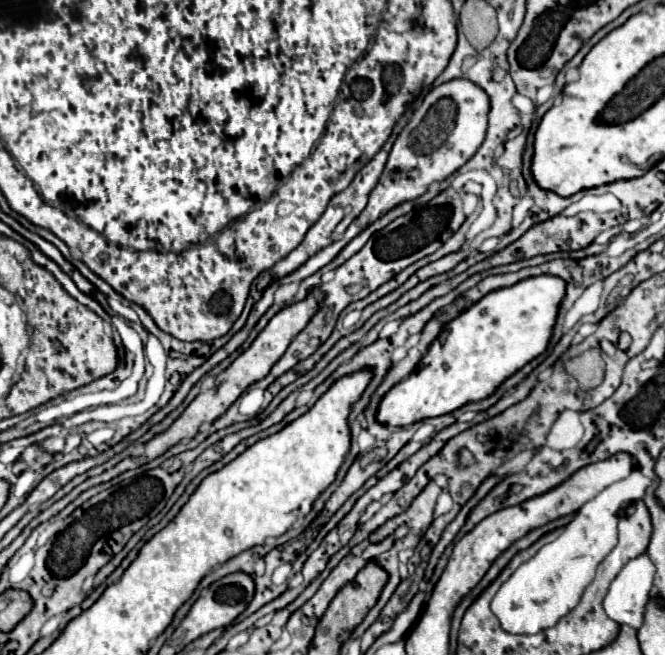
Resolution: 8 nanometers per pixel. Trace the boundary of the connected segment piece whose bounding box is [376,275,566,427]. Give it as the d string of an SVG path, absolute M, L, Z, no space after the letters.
M538 275L482 297L446 323L416 369L384 395L376 415L378 421L388 427L406 427L490 397L504 379L544 353L564 295L564 279Z

